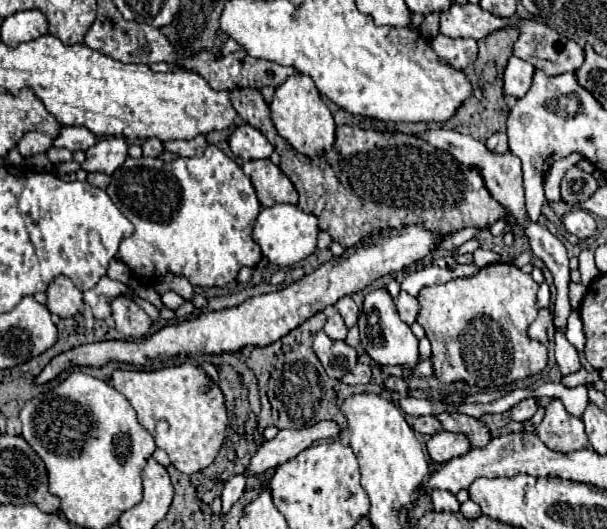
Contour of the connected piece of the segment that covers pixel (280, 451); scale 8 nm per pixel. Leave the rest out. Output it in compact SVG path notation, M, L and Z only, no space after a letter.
M321 420L313 426L305 426L297 430L291 428L279 430L279 434L273 440L265 442L251 458L247 474L257 474L267 468L275 468L277 464L283 464L283 460L289 460L291 456L297 456L301 450L309 448L313 442L325 438L339 438L339 436L341 436L341 428L333 420Z

